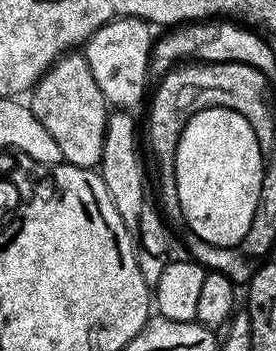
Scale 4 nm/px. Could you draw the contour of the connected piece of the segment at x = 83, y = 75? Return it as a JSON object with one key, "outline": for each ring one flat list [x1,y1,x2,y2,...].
{"outline":[[72,51,60,57,30,90,29,104,33,115,37,115,37,123,41,123,41,127,45,127,53,139,57,139,57,147,61,147,66,164,82,169,98,166,103,158,109,106,82,52]]}

